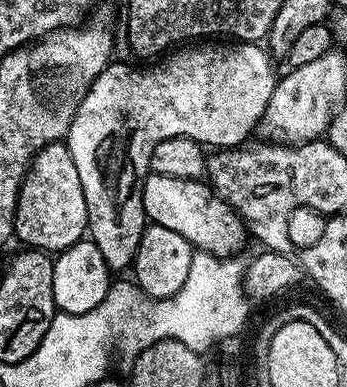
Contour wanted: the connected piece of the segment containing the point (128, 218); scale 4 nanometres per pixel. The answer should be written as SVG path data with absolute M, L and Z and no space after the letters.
M194 43L174 52L169 54L171 57L167 61L147 64L150 65L147 69L117 63L107 65L92 83L88 95L84 95L84 103L80 103L72 119L72 127L64 138L84 187L89 240L100 247L104 263L108 263L114 271L125 265L126 268L133 266L142 232L148 224L142 202L142 183L150 172L150 160L152 151L156 151L156 143L173 137L191 137L203 147L233 149L243 144L253 129L255 132L259 128L268 99L272 99L276 84L275 62L261 44Z

